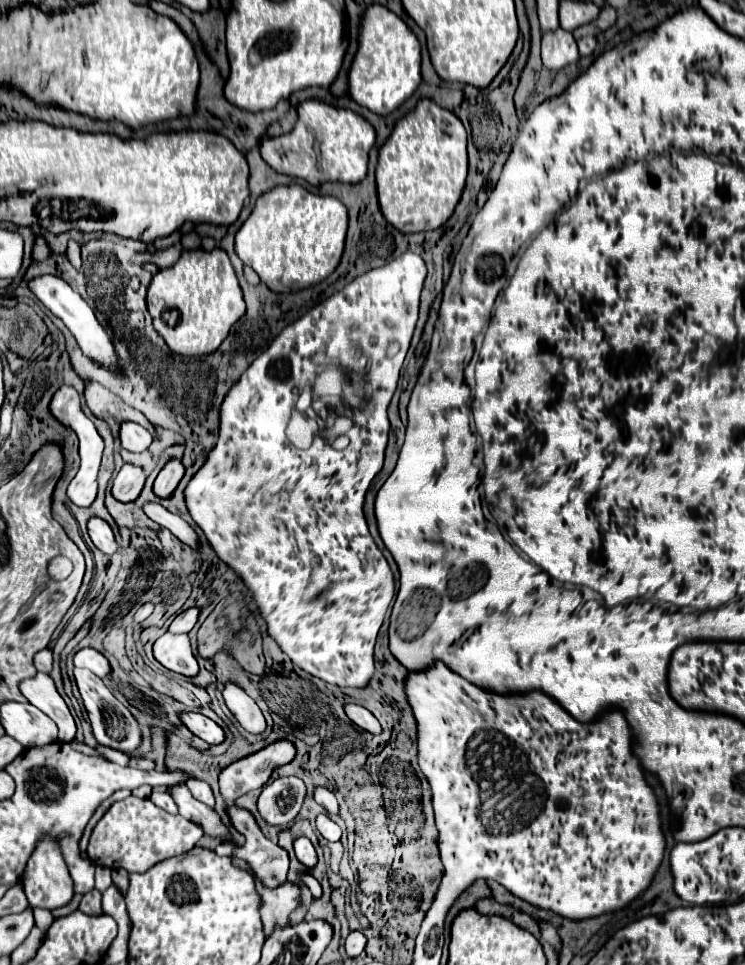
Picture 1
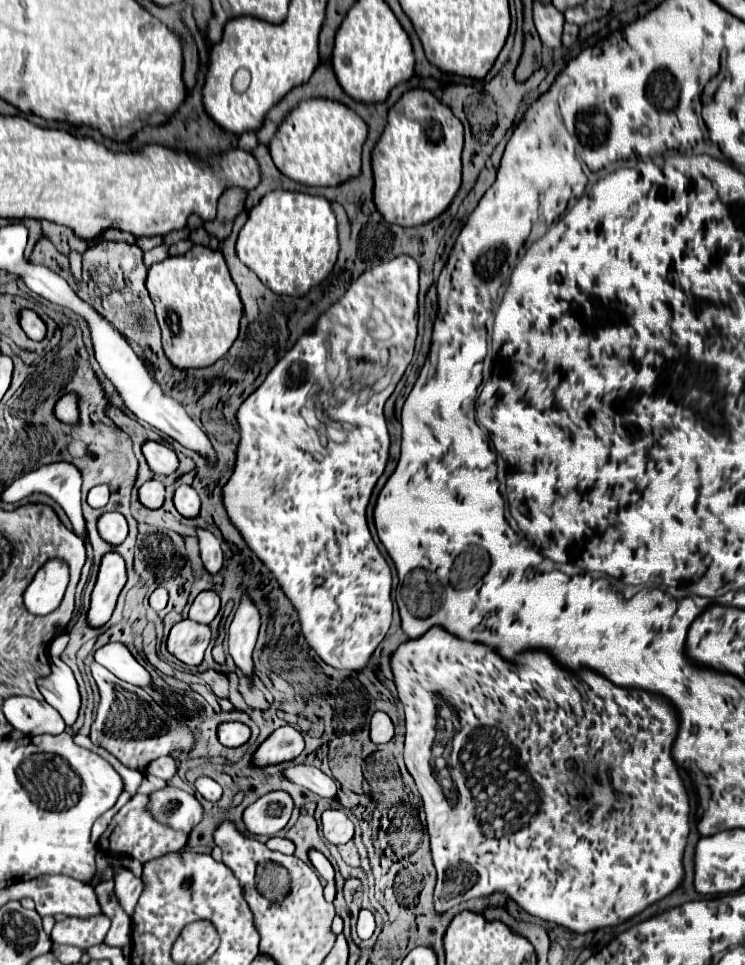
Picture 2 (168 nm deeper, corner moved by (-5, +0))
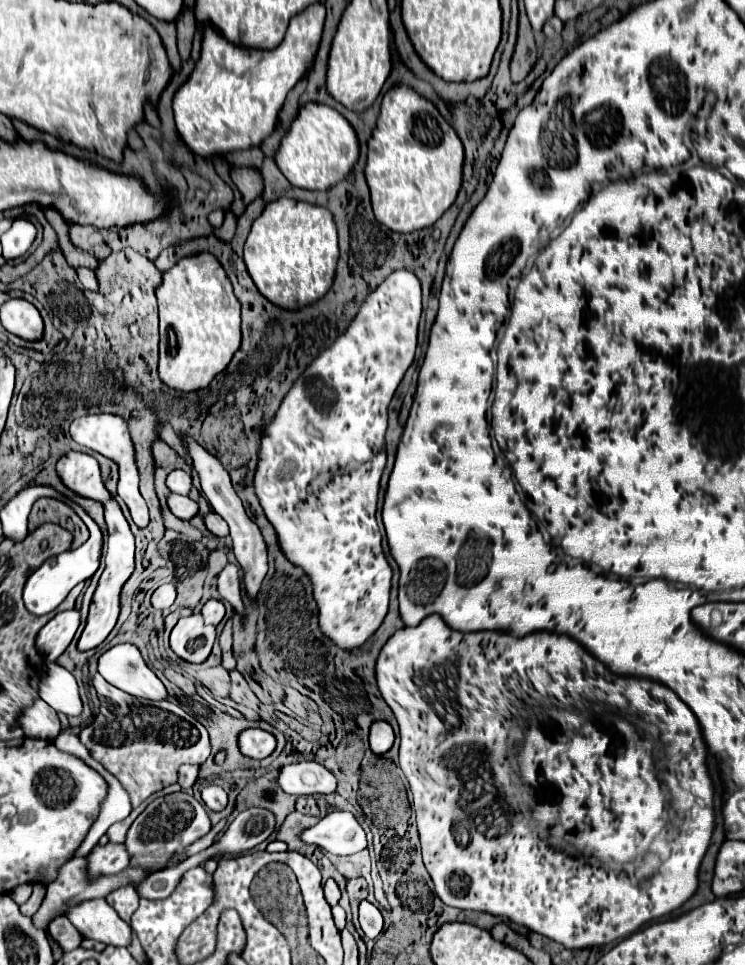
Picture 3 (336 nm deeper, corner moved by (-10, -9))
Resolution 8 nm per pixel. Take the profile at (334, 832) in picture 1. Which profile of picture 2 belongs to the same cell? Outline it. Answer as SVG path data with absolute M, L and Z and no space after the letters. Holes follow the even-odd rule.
M327 809L321 817L321 823L323 823L323 835L329 843L341 845L353 839L355 825L341 809Z

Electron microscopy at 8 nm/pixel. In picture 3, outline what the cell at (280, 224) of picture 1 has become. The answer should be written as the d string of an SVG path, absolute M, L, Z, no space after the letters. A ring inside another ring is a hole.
M278 198L254 220L244 244L244 262L264 298L288 310L320 300L332 286L338 262L338 230L328 208Z

